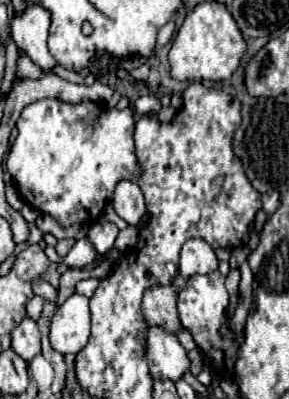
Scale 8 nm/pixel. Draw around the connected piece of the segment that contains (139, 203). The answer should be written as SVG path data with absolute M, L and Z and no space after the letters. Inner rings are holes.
M119 181L113 193L113 207L119 217L123 217L129 225L137 225L145 215L145 199L143 191L133 181Z

